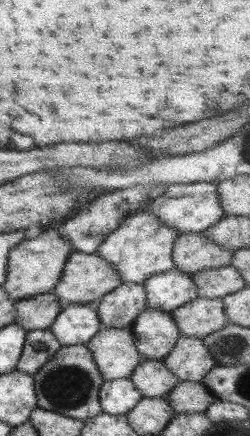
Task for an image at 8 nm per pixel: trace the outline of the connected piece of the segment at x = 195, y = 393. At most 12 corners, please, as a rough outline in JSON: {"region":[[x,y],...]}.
{"region":[[176,383],[166,396],[175,414],[204,413],[215,396],[202,383]]}

